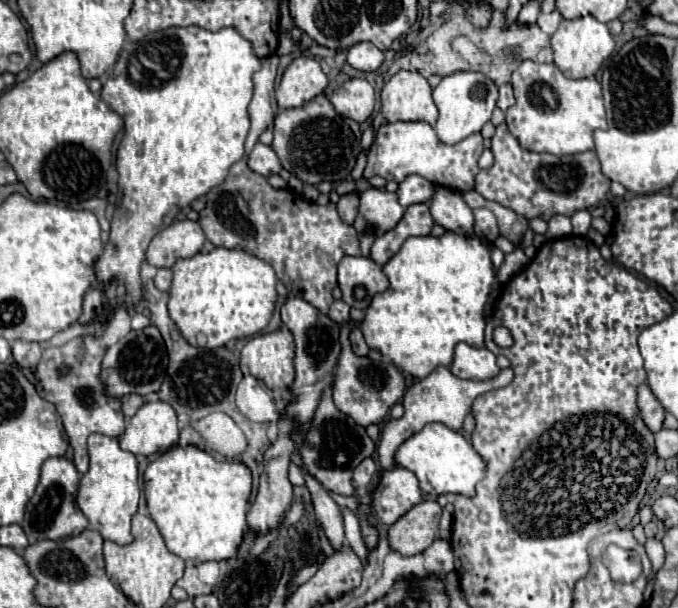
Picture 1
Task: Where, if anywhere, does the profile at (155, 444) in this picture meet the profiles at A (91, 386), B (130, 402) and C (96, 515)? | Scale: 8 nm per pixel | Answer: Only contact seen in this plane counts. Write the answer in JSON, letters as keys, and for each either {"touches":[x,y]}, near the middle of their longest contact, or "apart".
{"A":{"touches":[124,428]},"B":{"touches":[137,410]},"C":{"touches":[126,450]}}

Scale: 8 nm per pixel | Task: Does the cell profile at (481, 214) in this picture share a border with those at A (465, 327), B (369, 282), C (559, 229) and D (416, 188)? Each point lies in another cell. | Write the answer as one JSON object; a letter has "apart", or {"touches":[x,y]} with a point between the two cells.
{"A":{"touches":[481,238]},"B":"apart","C":"apart","D":"apart"}

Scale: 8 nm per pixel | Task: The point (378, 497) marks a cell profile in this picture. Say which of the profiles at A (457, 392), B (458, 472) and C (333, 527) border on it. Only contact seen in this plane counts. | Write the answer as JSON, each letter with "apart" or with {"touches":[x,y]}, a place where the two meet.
{"A":{"touches":[387,468]},"B":{"touches":[415,477]},"C":"apart"}

